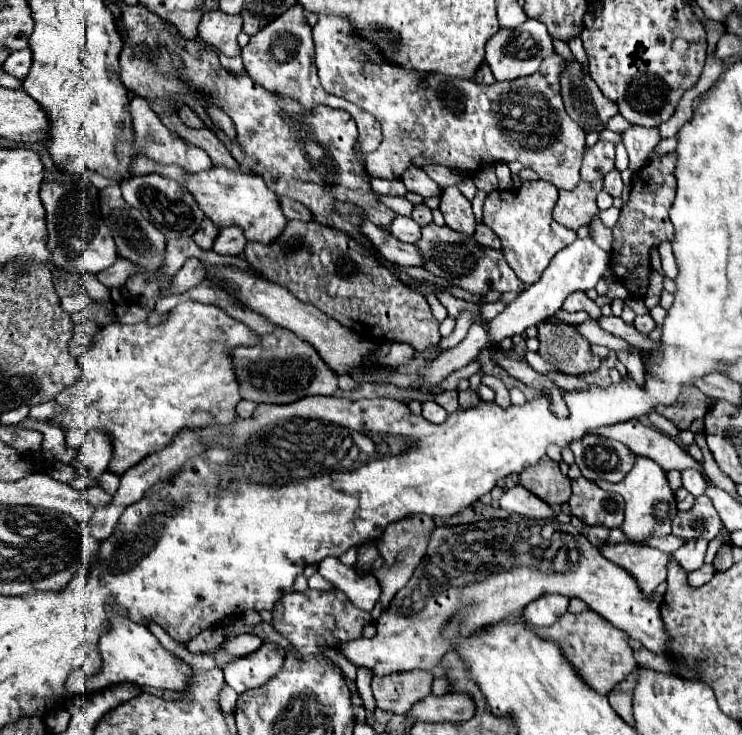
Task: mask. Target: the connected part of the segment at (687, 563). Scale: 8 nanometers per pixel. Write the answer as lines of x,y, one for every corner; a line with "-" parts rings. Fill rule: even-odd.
704,538
688,540
688,542
684,542
684,546
680,546
674,552
674,558
680,562
680,566
686,572
692,572
692,570
698,570
704,564
706,548
708,548
708,540
704,540

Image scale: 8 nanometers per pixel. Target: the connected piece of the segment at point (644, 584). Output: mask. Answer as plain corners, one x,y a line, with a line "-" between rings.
624,542
624,544
604,546
600,552
610,562
628,570
638,580
642,592
646,594
652,594
658,584
666,582
666,572
672,556
658,548

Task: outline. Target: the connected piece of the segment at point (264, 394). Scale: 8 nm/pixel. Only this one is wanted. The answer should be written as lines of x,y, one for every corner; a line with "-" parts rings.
286,328
262,336
262,344
234,350
234,368
242,386
242,398
268,404
290,404
306,396
332,396
338,390
336,374
322,362
318,352

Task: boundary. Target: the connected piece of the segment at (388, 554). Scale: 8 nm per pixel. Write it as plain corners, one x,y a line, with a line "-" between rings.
408,516
404,520
398,520
398,522
390,524
384,530
384,534
380,536
378,550
384,556
384,566
378,568
378,570
374,570
374,576
378,578
380,588
382,588
382,596
380,596
382,600
380,602
382,602
384,608
390,604
390,600
394,598
394,594
402,586
406,586
406,582
410,580
410,576
416,570
418,562
424,558
426,546
430,544
430,534
434,532
434,528
436,528
436,524
434,524
434,520
430,516

